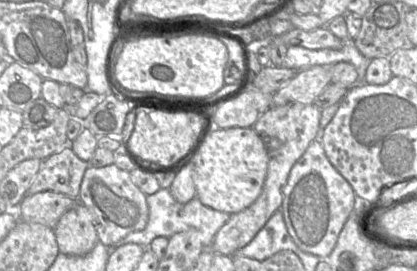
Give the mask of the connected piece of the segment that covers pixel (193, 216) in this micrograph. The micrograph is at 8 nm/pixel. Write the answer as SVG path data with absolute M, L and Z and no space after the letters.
M161 188L158 192L147 196L147 204L149 218L146 227L141 231L128 234L117 245L136 243L147 248L156 237L170 238L182 231L196 230L199 232L205 250L205 248L211 248L216 233L230 218L230 214L205 206L197 197L181 204L173 198L169 188Z

